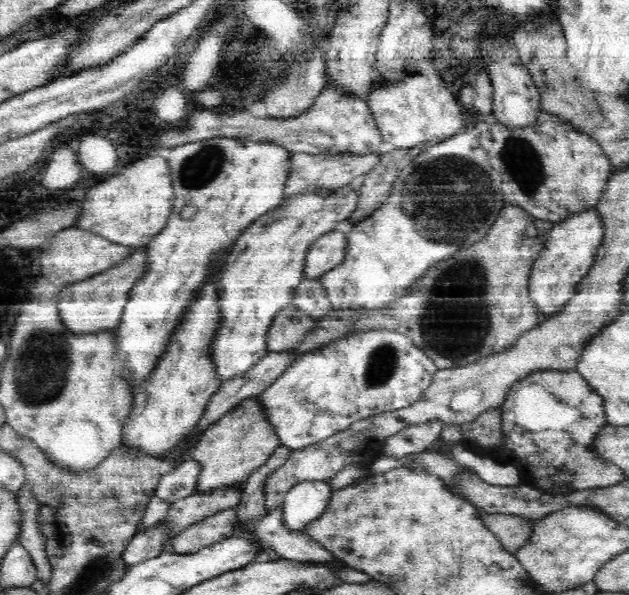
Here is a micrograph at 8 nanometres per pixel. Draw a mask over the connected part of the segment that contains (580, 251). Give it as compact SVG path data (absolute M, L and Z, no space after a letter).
M582 210L554 223L549 230L544 249L533 264L528 283L530 297L539 314L556 315L577 290L579 282L596 262L596 255L604 238L603 221L599 211Z

